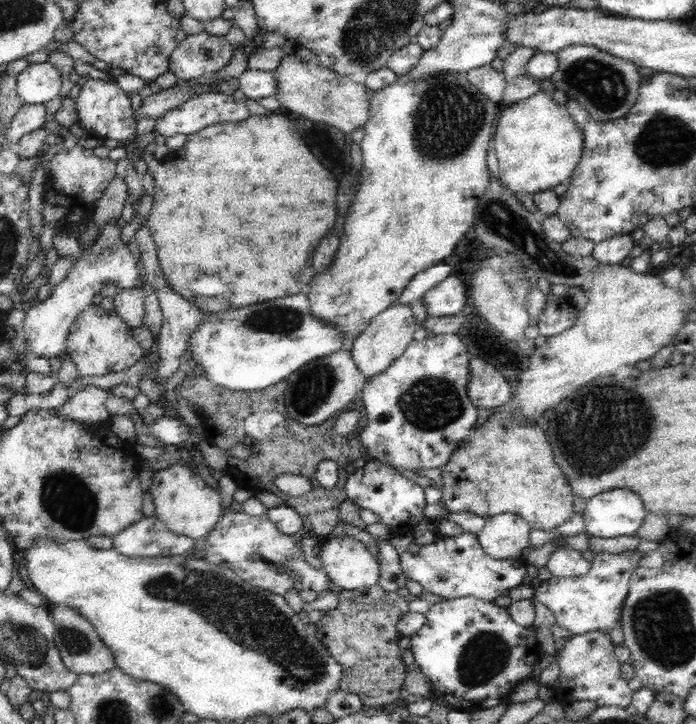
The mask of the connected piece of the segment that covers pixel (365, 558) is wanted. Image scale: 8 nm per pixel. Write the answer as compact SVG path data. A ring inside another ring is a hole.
M344 533L342 538L321 539L317 556L328 576L338 588L356 590L378 585L380 564L366 546Z

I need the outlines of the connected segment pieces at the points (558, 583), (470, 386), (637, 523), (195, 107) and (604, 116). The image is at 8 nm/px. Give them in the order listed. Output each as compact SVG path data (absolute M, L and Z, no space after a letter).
M627 551L623 554L598 553L592 561L592 568L582 576L557 577L548 575L535 590L534 599L548 607L556 617L557 624L567 628L571 634L608 631L621 620L621 610L627 597L628 582L640 560L638 553Z
M470 358L470 376L467 382L467 395L479 408L504 407L511 398L510 384L502 373L489 362L480 358Z
M626 488L594 496L583 510L585 534L590 539L637 535L648 514L642 502Z
M202 94L164 112L157 119L155 130L166 138L176 134L188 136L212 124L236 123L250 115L245 103L232 95Z
M572 44L557 53L558 70L546 82L547 91L562 90L572 98L582 103L595 122L614 122L624 116L633 107L642 77L640 67L618 58L608 52L586 46Z

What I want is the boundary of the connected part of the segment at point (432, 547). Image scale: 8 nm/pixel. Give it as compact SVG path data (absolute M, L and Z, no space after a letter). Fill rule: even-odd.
M463 532L459 536L444 537L420 548L420 552L399 555L403 574L423 587L425 592L438 594L443 599L476 597L494 602L498 596L508 596L511 588L520 586L526 576L526 564L520 558L496 560L489 557L476 534Z

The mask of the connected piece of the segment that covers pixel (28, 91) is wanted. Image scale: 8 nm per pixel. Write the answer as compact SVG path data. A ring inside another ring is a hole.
M50 62L29 64L16 79L16 92L23 104L44 105L60 96L62 74Z

